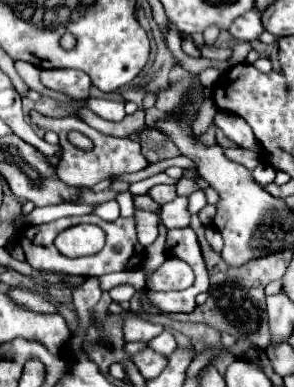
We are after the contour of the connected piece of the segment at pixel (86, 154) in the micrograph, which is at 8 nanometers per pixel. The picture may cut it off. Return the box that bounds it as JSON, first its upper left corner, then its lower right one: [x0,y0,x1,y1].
[31,115,147,189]

